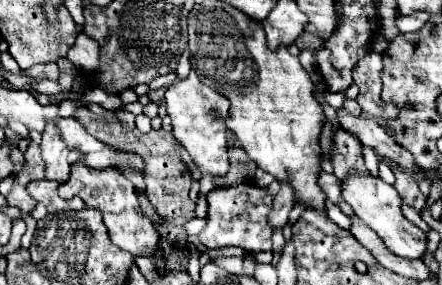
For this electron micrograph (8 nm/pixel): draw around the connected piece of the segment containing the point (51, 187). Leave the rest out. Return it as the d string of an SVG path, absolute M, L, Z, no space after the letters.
M32 181L28 183L26 191L30 193L30 197L42 205L46 205L46 209L50 213L54 211L70 211L70 209L82 209L86 207L84 201L80 201L80 197L72 197L72 199L64 199L58 195L58 183L56 181Z

